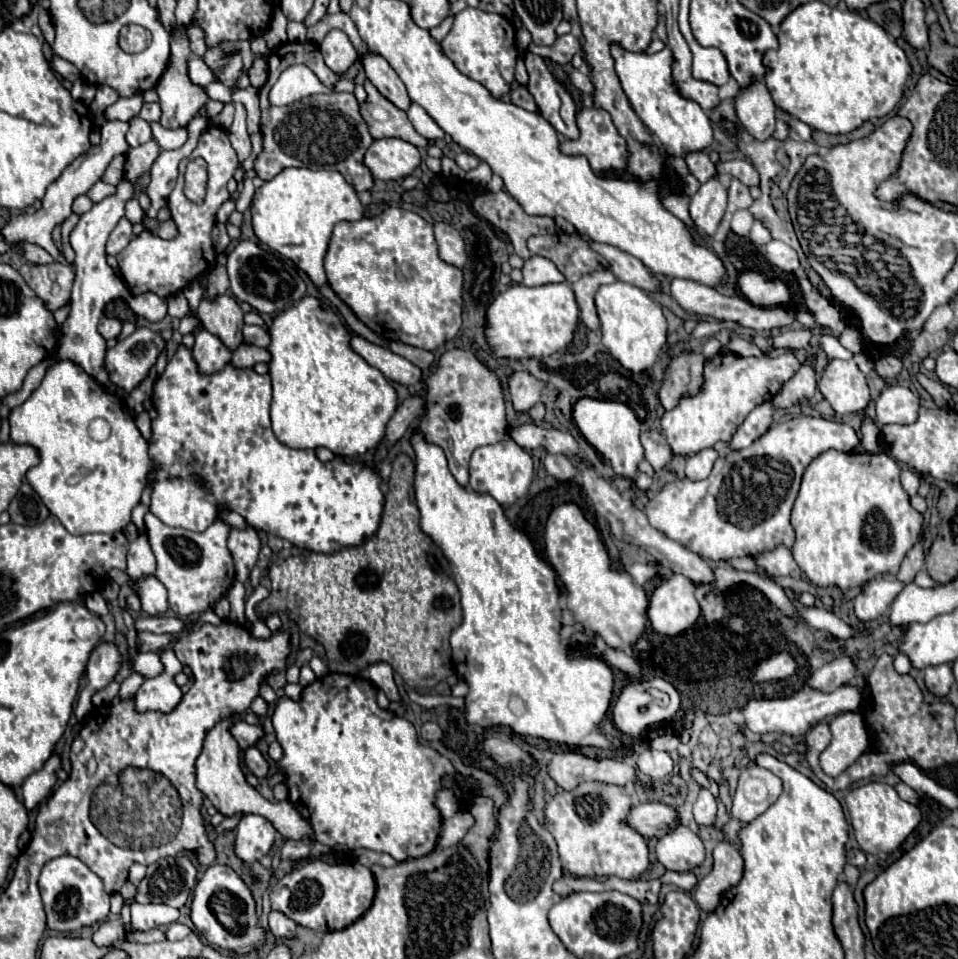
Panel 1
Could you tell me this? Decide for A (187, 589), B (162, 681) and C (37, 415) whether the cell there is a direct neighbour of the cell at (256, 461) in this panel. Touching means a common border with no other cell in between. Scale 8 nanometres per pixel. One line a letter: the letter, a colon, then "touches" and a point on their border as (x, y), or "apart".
A: touches (181, 527)
B: apart
C: touches (151, 461)

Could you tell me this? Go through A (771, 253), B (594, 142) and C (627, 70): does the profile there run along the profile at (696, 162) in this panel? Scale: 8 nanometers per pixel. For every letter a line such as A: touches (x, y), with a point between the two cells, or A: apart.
A: apart
B: apart
C: touches (695, 150)

